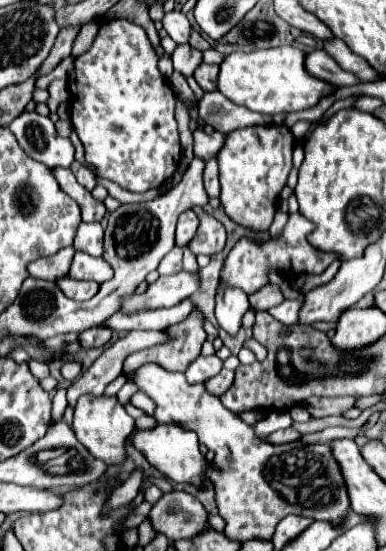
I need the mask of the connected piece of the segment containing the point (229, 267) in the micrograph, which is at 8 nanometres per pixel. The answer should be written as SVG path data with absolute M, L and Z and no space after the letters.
M292 212L292 214L288 214L288 222L278 236L272 236L264 242L256 242L248 236L242 236L236 242L236 246L230 250L230 254L224 262L222 280L230 286L242 288L246 294L254 294L262 286L266 286L270 272L282 274L288 280L294 280L298 274L324 272L334 260L338 260L338 254L332 254L332 252L328 254L328 252L320 252L320 250L312 248L312 244L308 244L308 240L306 240L308 230L312 230L312 224L308 220L304 220L304 216L300 212Z

